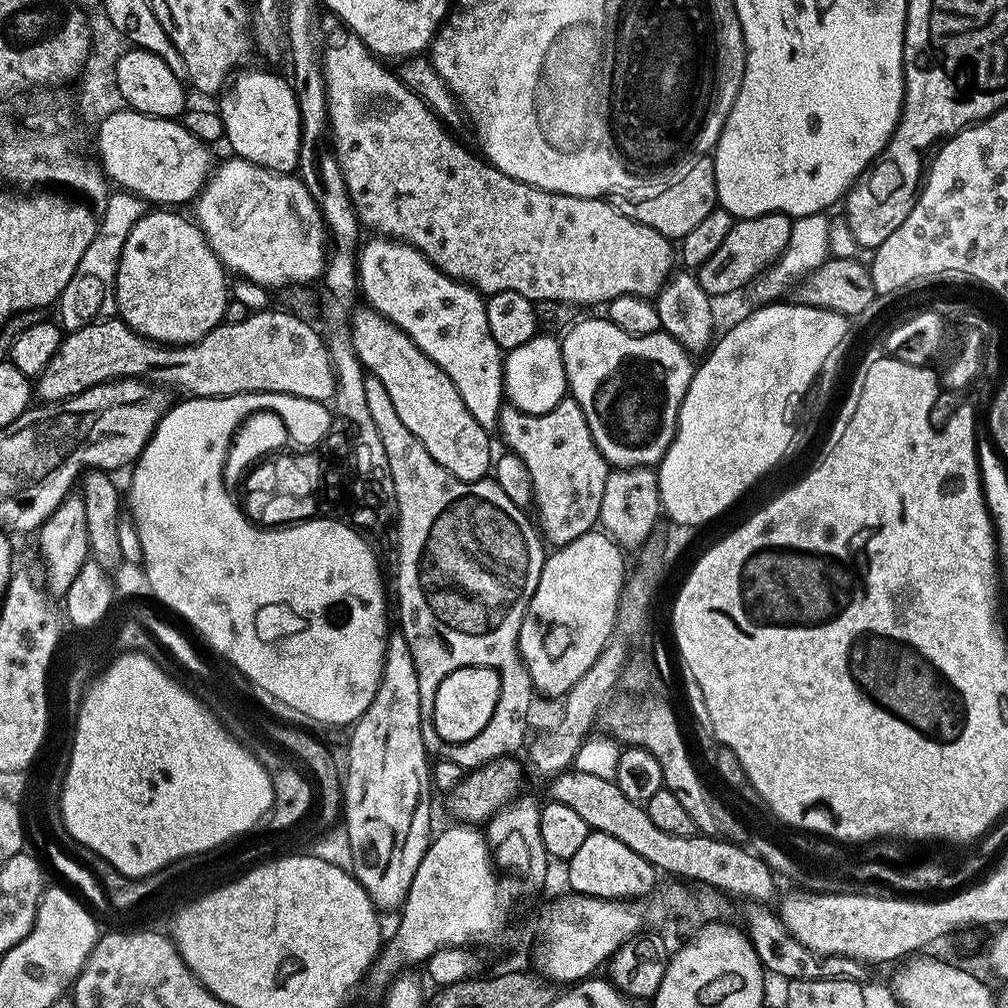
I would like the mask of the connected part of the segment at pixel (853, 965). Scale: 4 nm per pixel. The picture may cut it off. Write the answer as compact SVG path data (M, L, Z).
M748 902L743 905L740 916L749 942L754 946L765 973L781 976L784 982L790 980L854 980L864 982L870 972L869 965L845 956L818 956L802 942L795 940L778 919L777 913L765 903Z

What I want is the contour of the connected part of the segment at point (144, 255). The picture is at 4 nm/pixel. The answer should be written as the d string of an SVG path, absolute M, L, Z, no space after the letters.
M148 210L143 217L130 230L129 237L126 238L125 248L122 250L120 265L117 268L116 282L116 311L119 319L136 331L140 336L145 336L147 340L155 340L157 344L197 344L198 341L210 330L214 330L220 325L224 318L224 311L230 299L228 293L228 280L226 269L220 263L220 259L214 254L214 250L208 245L208 240L204 233L200 231L200 225L188 220L184 216L179 216L176 210Z

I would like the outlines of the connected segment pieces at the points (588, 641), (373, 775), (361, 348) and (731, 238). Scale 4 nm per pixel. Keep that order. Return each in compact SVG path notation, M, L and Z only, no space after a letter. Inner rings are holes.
M593 530L574 538L574 542L553 547L545 555L542 574L538 586L526 606L522 626L518 634L517 652L524 661L524 668L532 680L532 687L544 696L563 698L568 691L594 666L598 654L612 639L616 631L616 607L620 601L620 591L624 588L624 556L619 544L603 530Z
M399 630L389 635L378 690L368 709L351 725L350 731L352 737L348 740L348 773L345 771L342 776L342 827L349 832L350 848L353 851L351 871L377 910L399 909L410 890L410 882L414 882L418 862L422 862L434 836L434 785L430 779L430 753L422 738L418 670L414 670L410 646Z
M360 306L351 317L354 354L365 373L390 394L394 414L402 418L402 426L426 446L430 458L438 462L454 478L474 482L485 479L494 464L494 451L488 441L489 429L478 426L474 414L466 410L462 394L450 378L398 326L390 323L373 308Z
M780 212L755 216L752 219L737 219L726 234L725 241L696 270L696 277L702 290L708 296L719 298L728 296L746 284L751 285L757 276L776 262L787 248L790 240L793 219Z

